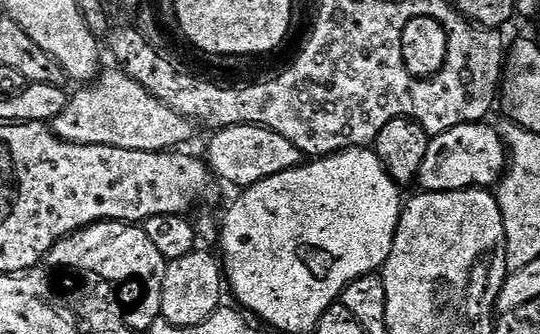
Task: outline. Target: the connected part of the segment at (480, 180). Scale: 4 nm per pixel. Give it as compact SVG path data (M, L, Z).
M489 123L460 124L436 134L429 143L427 159L422 169L421 184L426 192L449 193L451 190L492 188L504 176L509 161L504 136Z

